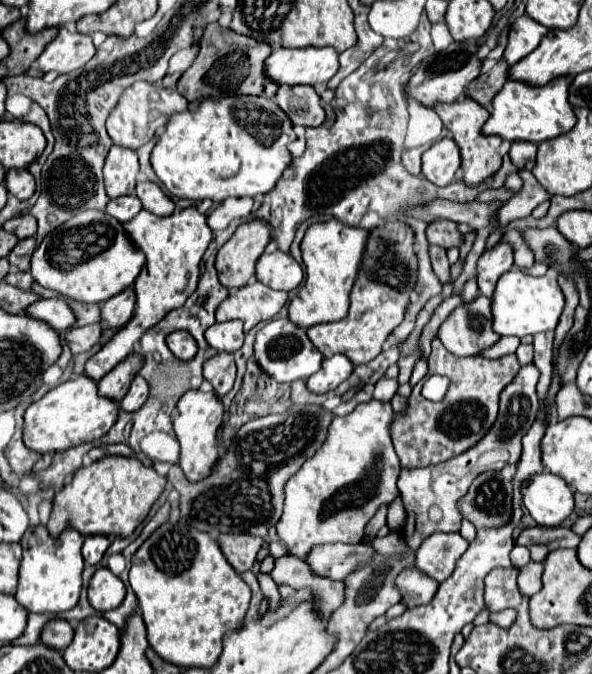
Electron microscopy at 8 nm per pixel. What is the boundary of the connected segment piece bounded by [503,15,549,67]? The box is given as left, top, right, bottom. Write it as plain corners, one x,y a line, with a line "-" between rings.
529,15
519,17
509,29
509,43
507,43
505,53
503,53
503,59
509,63
509,67
519,63
533,49
537,49
537,45
541,43
541,39
545,37
547,31
549,31
547,27
539,25

